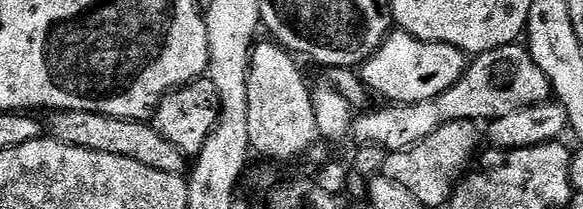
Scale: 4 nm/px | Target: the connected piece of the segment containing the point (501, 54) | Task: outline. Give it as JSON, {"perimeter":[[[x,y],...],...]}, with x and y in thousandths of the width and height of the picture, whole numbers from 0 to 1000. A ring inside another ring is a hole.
{"perimeter":[[[895,206],[868,211],[852,239],[820,254],[803,301],[794,364],[763,450],[736,469],[714,498],[666,493],[664,517],[623,526],[607,560],[602,651],[611,694],[638,689],[654,703],[662,732],[688,727],[708,708],[736,660],[753,608],[787,569],[816,584],[840,584],[880,545],[901,507],[935,498],[947,474],[949,445],[942,373],[914,297],[911,254]]]}

